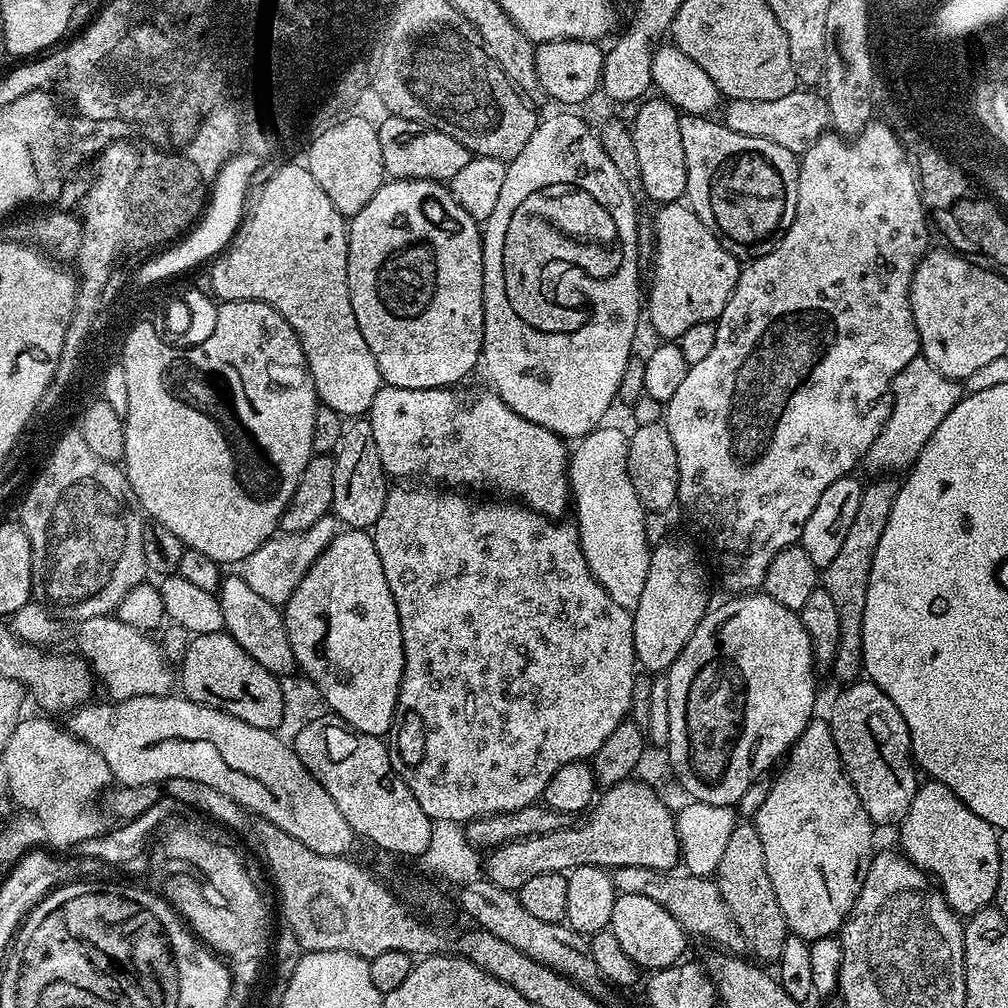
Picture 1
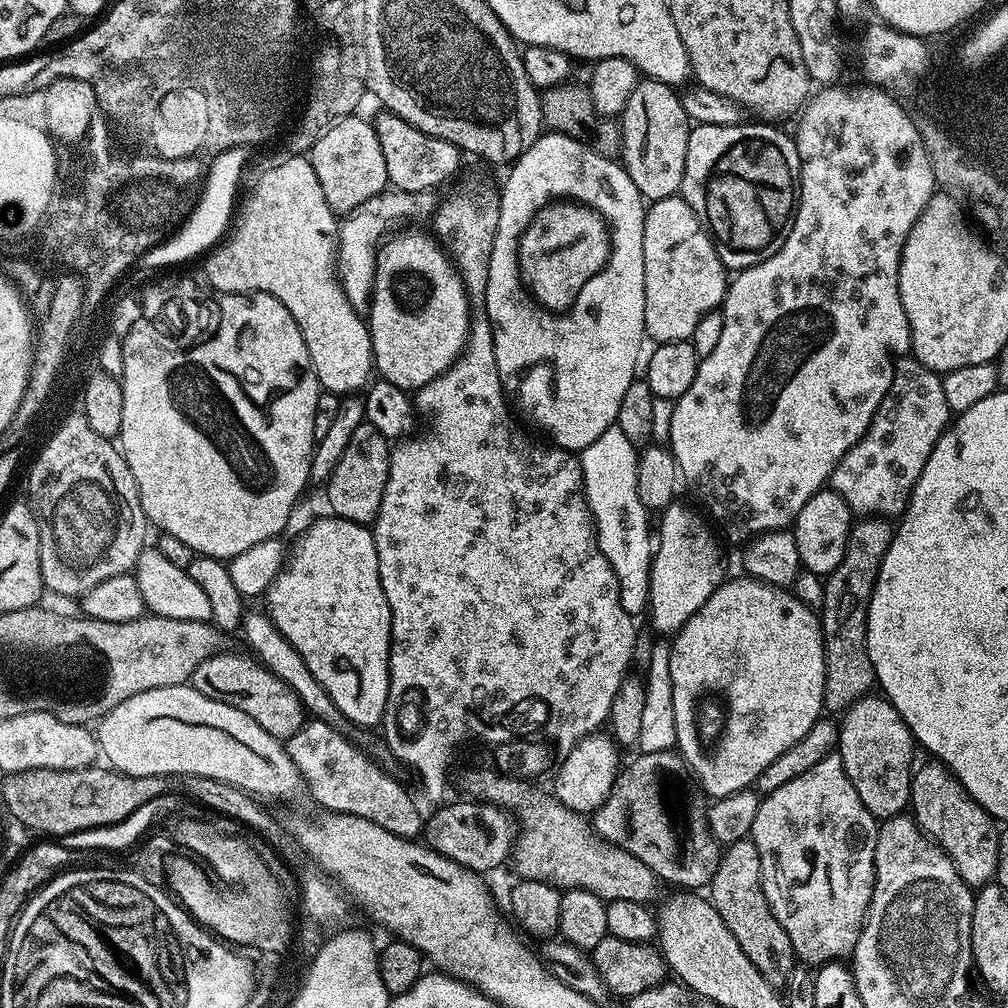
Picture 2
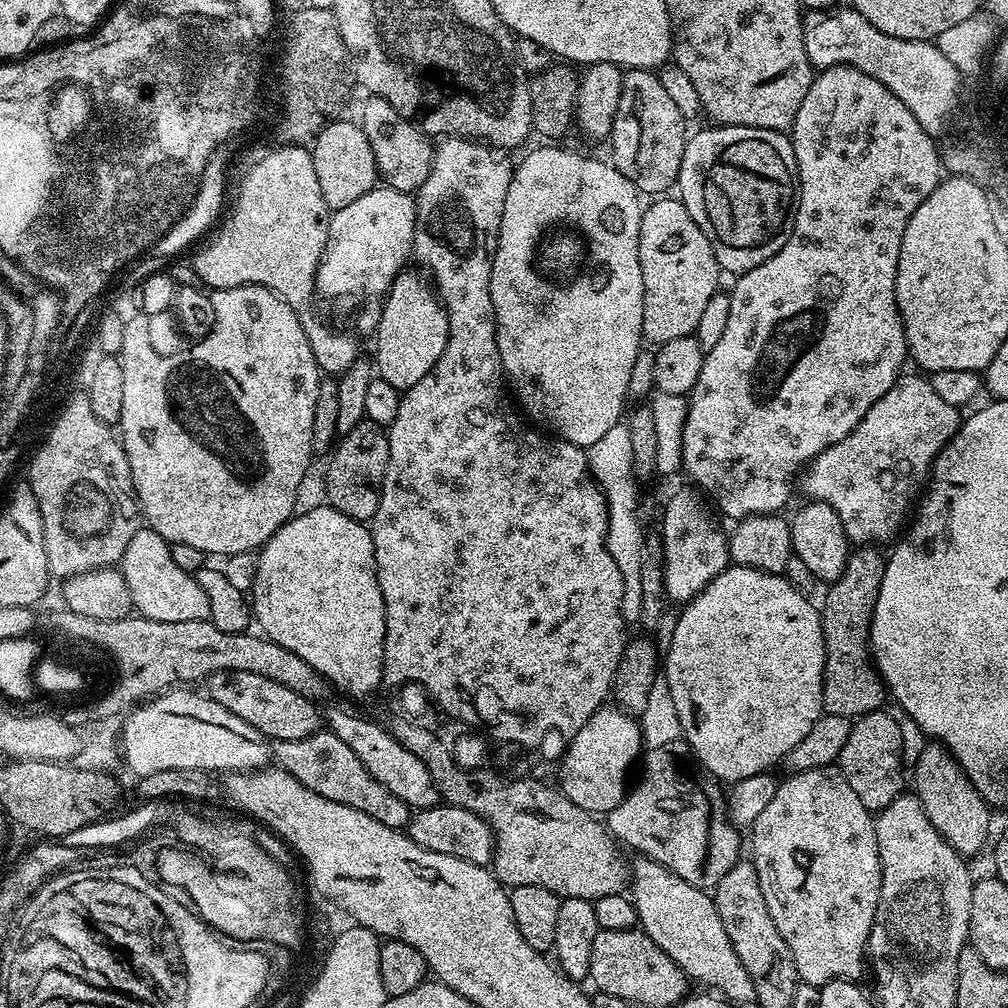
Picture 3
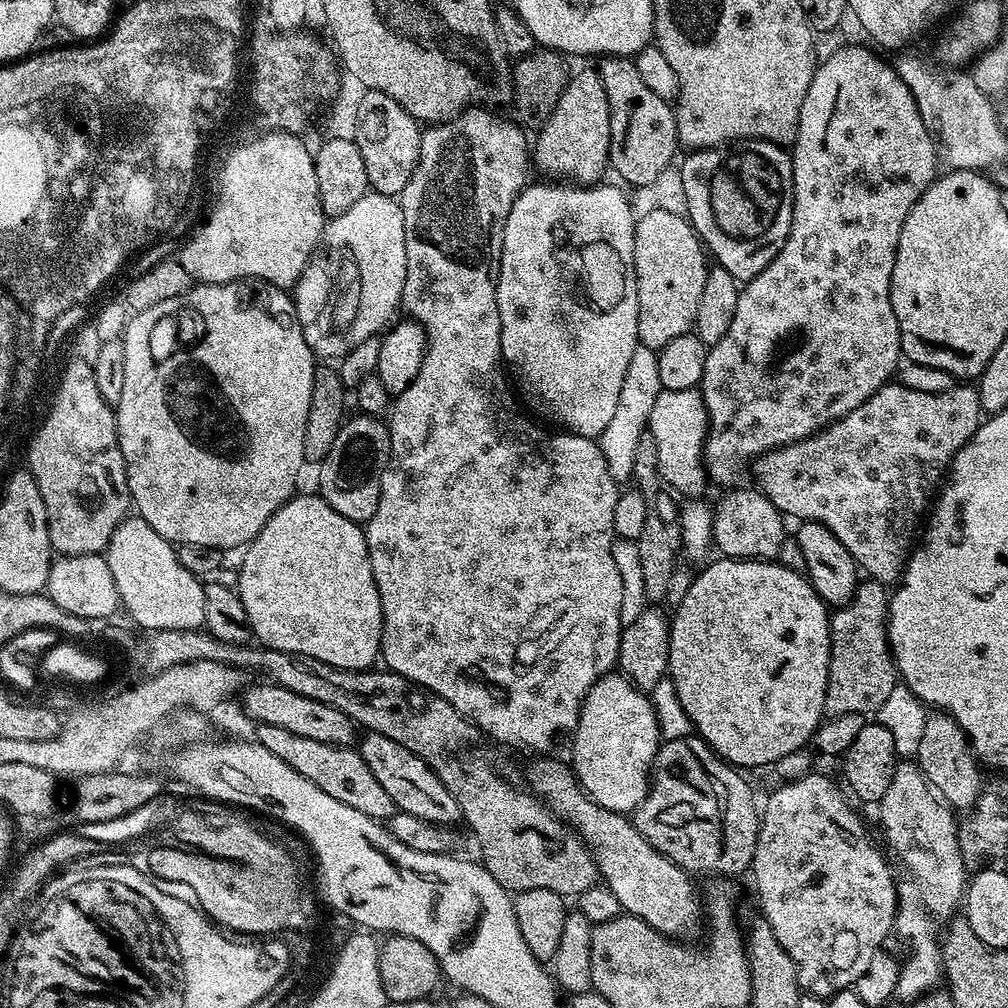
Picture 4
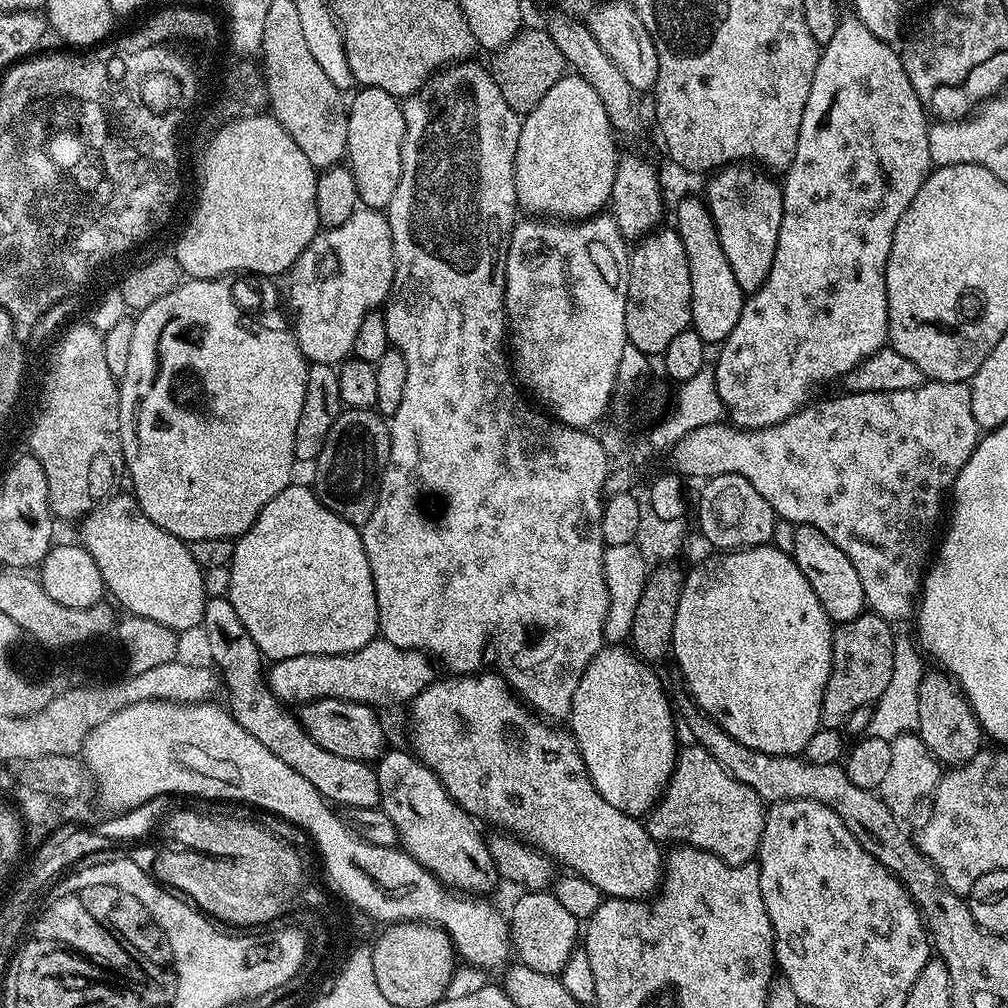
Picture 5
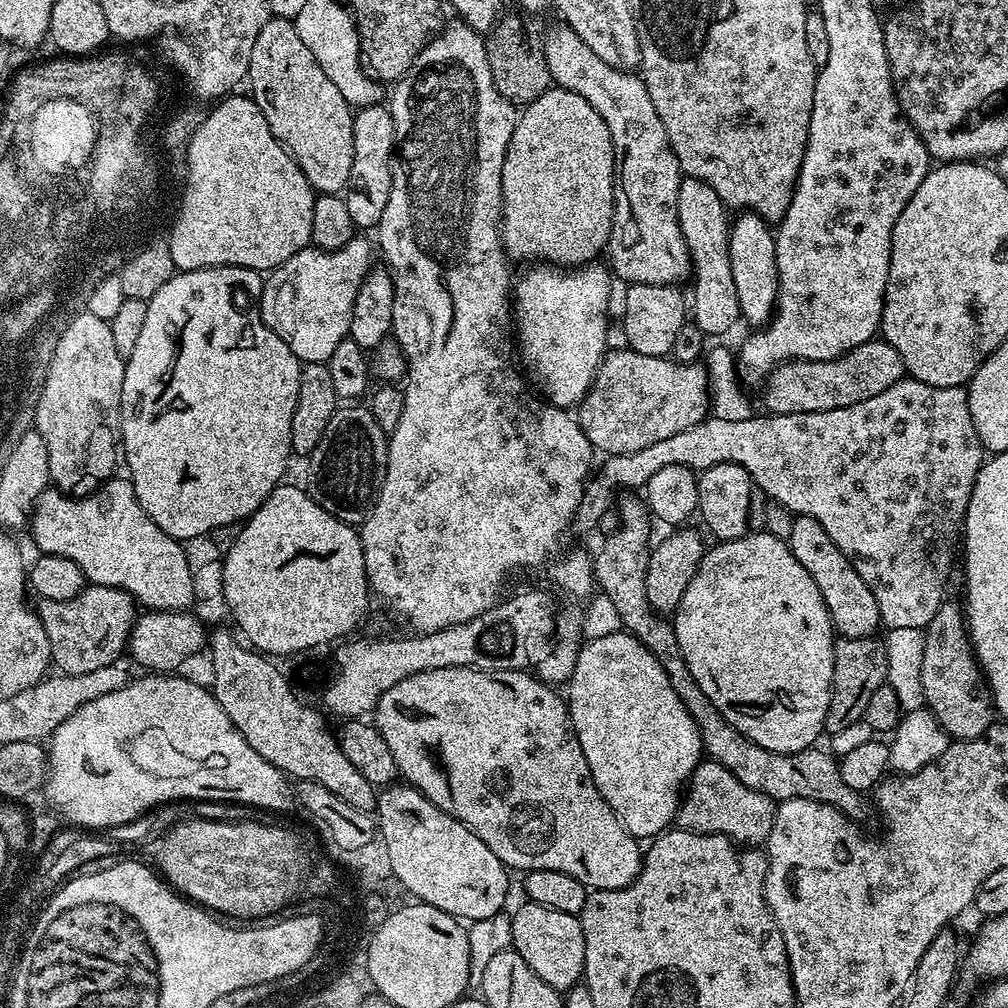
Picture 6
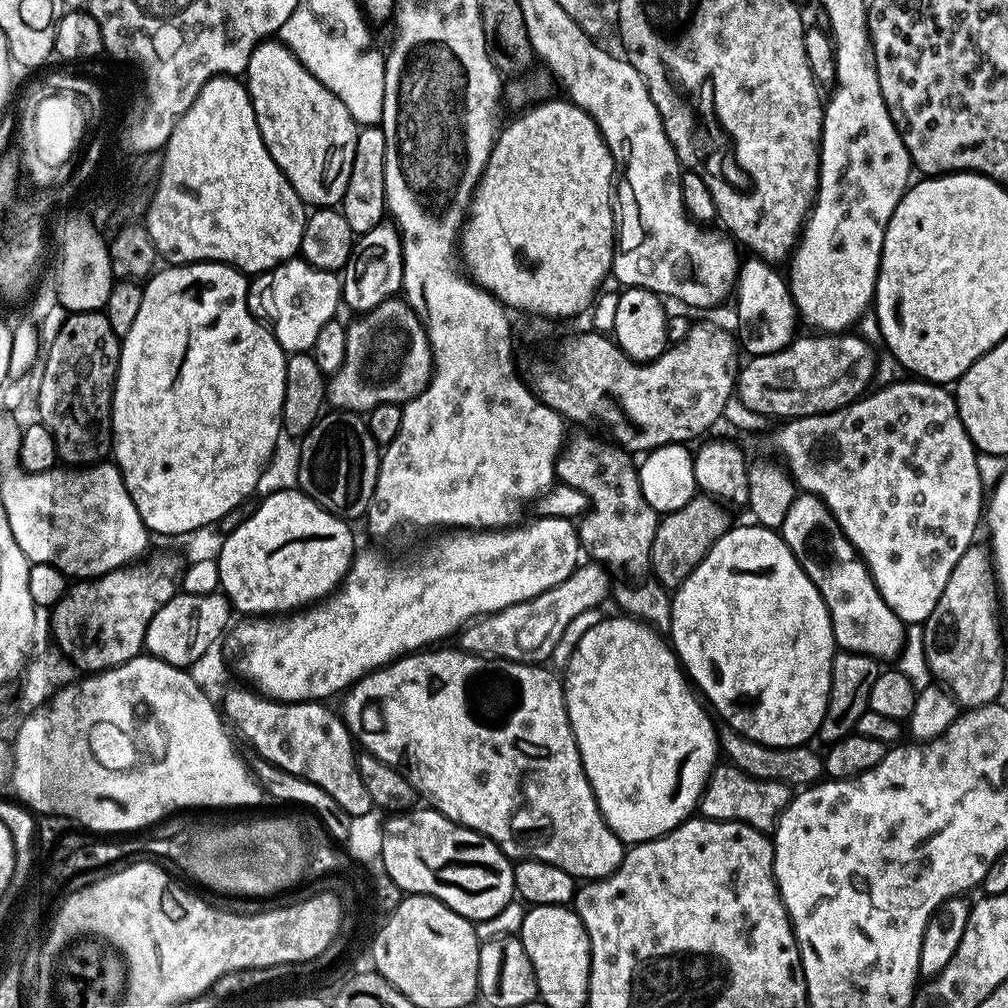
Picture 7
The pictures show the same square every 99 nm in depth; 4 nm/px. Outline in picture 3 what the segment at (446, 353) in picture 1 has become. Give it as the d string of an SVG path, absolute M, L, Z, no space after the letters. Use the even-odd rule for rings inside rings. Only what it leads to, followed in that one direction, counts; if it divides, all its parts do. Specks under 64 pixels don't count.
M405 270L394 278L392 287L384 298L384 309L374 333L375 371L379 379L390 382L390 386L397 390L412 388L414 382L422 382L422 378L432 372L438 358L442 358L442 350L446 350L448 341L448 313L430 291L425 277L421 276Z

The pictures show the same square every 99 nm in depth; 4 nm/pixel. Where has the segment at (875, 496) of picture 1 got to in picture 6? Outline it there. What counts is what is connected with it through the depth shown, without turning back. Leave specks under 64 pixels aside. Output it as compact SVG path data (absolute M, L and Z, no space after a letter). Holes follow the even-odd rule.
M875 635L862 638L840 636L834 646L834 678L830 706L826 710L824 732L831 734L838 730L846 730L846 726L854 726L854 722L864 719L867 702L878 690L878 686L882 686L887 679L886 650L883 639Z

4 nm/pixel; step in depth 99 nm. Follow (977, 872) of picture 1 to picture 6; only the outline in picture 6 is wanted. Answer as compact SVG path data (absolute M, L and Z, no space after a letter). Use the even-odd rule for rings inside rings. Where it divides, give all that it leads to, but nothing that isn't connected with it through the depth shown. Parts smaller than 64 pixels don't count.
M951 602L941 604L938 614L924 629L922 654L922 694L924 707L934 714L940 728L953 741L973 740L994 723L992 698L976 663L976 653L968 639L966 612Z

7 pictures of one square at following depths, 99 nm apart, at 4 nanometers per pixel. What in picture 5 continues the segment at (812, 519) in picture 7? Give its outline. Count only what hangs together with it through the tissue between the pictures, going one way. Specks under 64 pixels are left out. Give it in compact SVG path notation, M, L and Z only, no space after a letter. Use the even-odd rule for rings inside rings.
M805 524L799 525L794 534L794 550L790 555L795 560L798 570L806 574L829 620L836 624L845 624L866 611L862 578L858 578L858 570L854 570L854 562L850 562L850 558L846 558L846 554L842 554L842 550L838 550L838 546L834 546L834 542L830 542L830 538L822 534L822 530Z

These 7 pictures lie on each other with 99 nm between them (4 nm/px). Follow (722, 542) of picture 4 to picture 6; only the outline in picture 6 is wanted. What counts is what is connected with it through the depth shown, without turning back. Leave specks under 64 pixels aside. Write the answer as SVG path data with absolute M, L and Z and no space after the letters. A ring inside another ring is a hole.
M737 464L710 466L699 473L696 485L698 486L698 502L700 503L699 519L704 519L705 526L716 535L717 541L742 538L764 528L764 510L766 507L764 491L756 485L754 478L750 478L750 474L746 474L746 470L742 470L742 466Z

